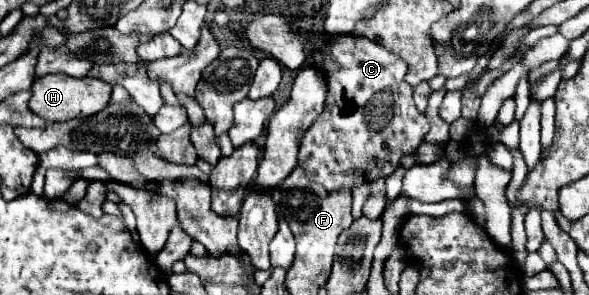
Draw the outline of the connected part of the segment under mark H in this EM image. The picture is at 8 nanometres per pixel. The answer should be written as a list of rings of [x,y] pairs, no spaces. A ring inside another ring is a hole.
[[[65,73],[35,79],[31,91],[33,91],[33,97],[29,101],[29,109],[35,115],[39,115],[51,123],[63,121],[65,117],[69,117],[69,121],[91,117],[91,115],[99,113],[101,109],[105,109],[109,103],[109,97],[111,97],[111,85],[109,83],[95,79],[95,77],[81,77],[81,79],[67,77]]]

